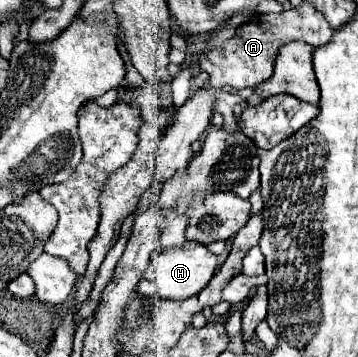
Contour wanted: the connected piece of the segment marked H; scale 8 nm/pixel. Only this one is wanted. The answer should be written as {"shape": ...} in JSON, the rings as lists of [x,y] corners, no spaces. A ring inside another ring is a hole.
{"shape":[[[185,241],[179,247],[171,247],[171,249],[153,253],[145,279],[155,285],[161,299],[181,301],[187,297],[195,297],[195,293],[199,293],[199,289],[203,289],[203,285],[207,285],[207,281],[211,281],[215,271],[217,271],[217,257],[205,245]]]}

